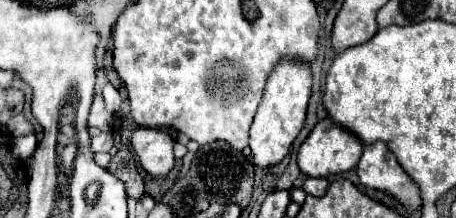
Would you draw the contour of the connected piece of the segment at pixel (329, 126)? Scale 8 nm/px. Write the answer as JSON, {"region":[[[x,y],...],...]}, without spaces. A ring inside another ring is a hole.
{"region":[[[324,117],[322,121],[316,123],[316,127],[306,137],[306,141],[300,145],[300,149],[298,149],[298,167],[308,177],[336,175],[336,173],[354,169],[360,161],[362,149],[364,149],[364,145],[362,145],[358,135],[350,133],[342,125],[336,125],[336,121],[332,121],[330,117]]]}

